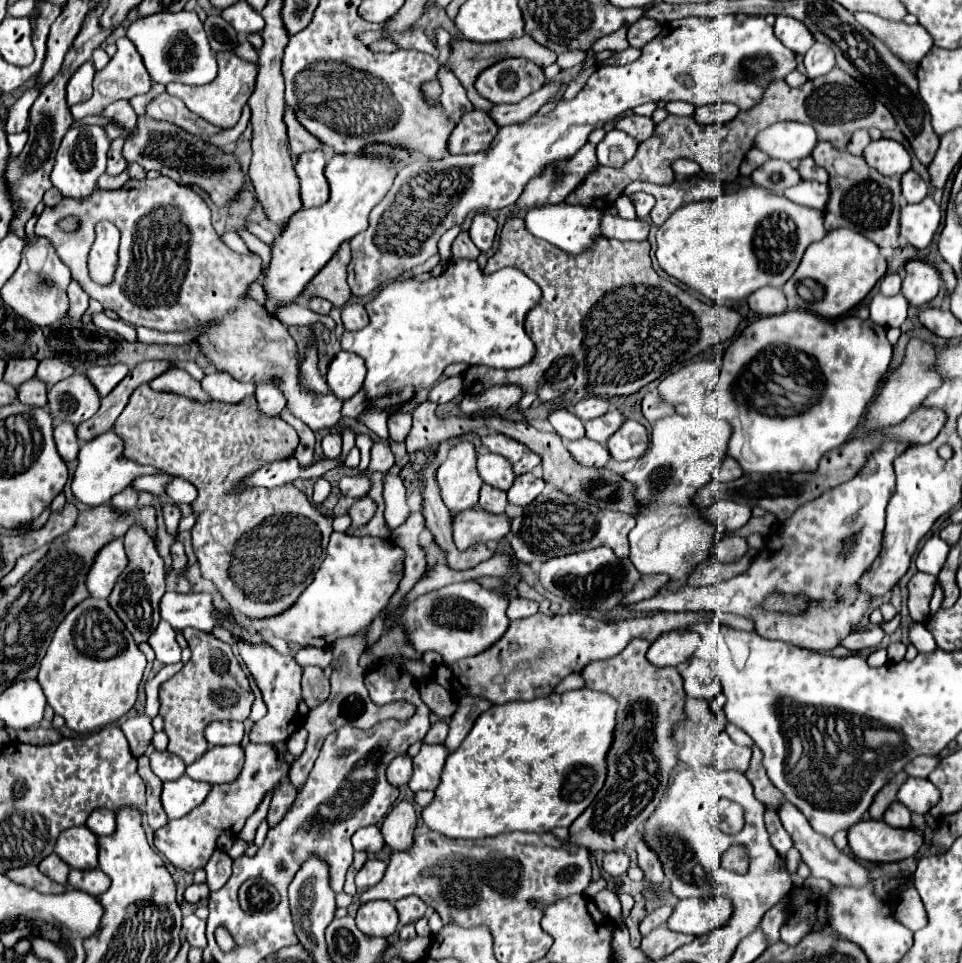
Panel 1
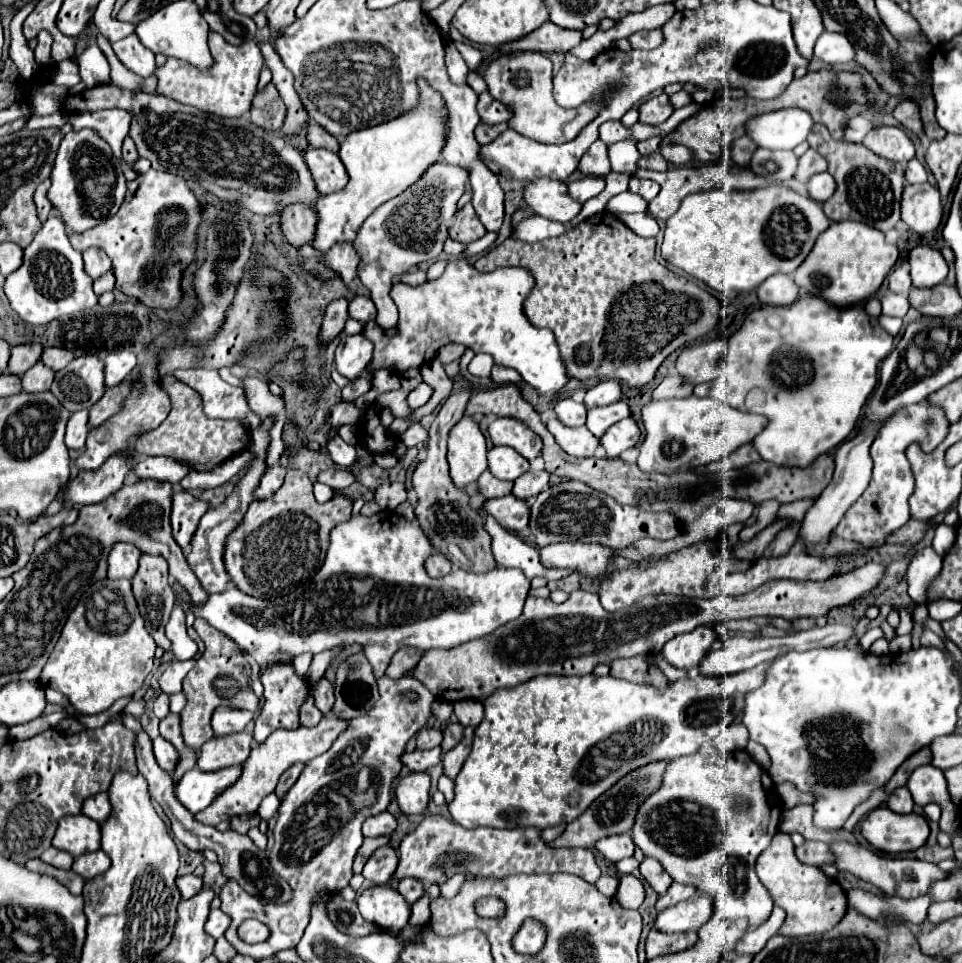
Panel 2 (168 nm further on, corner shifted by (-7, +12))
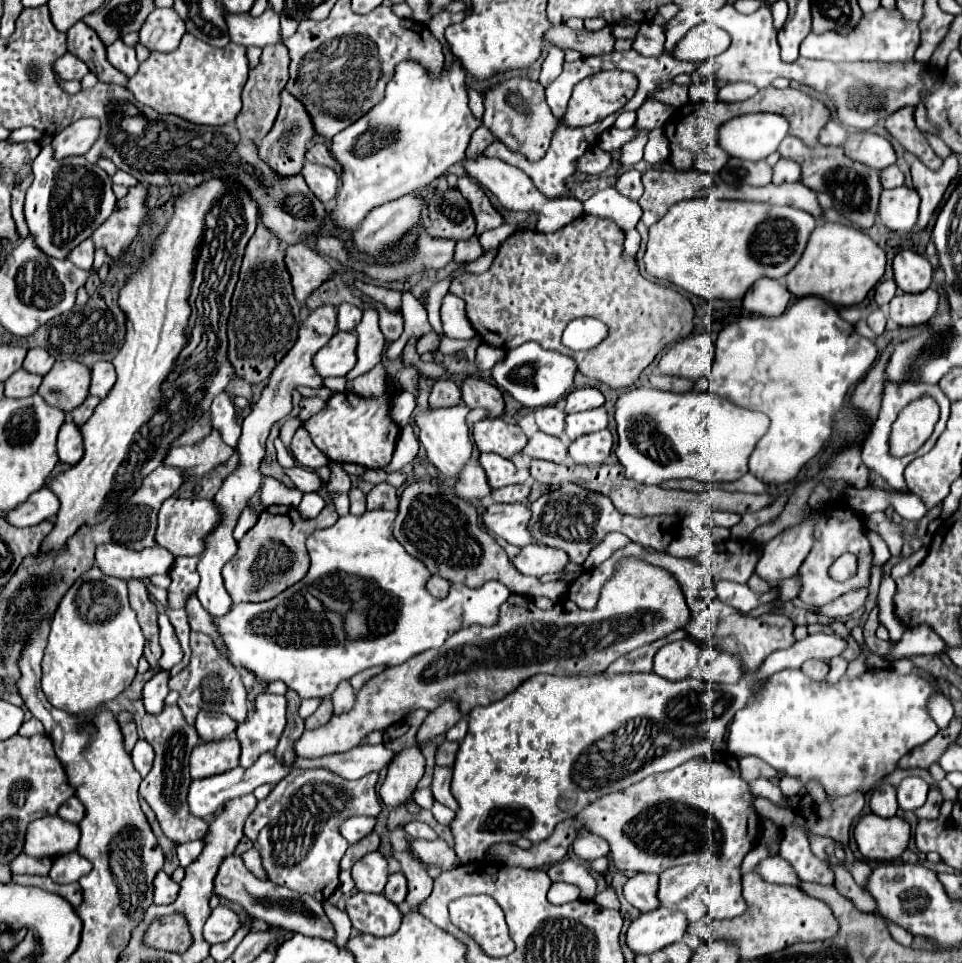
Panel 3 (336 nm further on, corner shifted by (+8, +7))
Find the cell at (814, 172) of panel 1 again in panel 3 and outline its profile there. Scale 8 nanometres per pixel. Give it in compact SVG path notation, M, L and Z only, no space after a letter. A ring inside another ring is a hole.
M779 159L773 167L773 183L795 183L801 177L801 167L791 159Z

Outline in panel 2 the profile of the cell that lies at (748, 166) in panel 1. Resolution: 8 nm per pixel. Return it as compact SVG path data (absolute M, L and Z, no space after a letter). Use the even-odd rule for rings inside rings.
M744 136L744 138L738 138L732 146L732 152L730 152L730 158L738 164L738 166L748 166L750 160L752 160L752 154L756 152L756 144L752 142L752 138Z

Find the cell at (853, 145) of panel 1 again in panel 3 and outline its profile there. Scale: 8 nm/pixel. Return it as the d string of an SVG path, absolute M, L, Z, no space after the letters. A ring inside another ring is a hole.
M829 121L819 133L819 143L821 145L841 145L845 137L847 137L847 129L837 121Z

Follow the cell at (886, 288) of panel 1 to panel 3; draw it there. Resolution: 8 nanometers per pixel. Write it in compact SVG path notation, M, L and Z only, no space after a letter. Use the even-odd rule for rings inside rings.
M893 279L891 281L879 281L875 287L877 305L887 305L895 297L895 293L897 293L897 285Z

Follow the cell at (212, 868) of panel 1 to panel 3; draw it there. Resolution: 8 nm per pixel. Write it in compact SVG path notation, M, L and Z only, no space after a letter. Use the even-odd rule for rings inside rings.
M193 841L193 843L183 843L183 845L179 845L179 847L177 847L177 857L179 857L181 867L187 867L189 863L193 863L193 861L199 857L201 849L203 849L203 843L201 843L201 841Z

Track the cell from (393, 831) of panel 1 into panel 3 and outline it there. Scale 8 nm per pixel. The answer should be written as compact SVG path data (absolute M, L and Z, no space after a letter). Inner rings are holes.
M403 747L389 763L387 777L379 789L379 795L387 807L403 805L415 791L419 779L425 773L425 757L421 747Z

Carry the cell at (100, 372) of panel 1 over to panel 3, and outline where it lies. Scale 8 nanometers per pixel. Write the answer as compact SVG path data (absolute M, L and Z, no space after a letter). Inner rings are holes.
M99 361L93 365L93 375L91 375L91 395L105 399L115 383L115 367L113 363Z

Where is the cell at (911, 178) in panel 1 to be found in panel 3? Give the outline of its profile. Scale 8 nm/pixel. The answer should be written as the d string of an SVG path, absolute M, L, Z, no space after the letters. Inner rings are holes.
M891 165L887 169L881 171L881 185L883 189L895 189L895 187L901 187L903 185L903 173L899 171L897 165Z

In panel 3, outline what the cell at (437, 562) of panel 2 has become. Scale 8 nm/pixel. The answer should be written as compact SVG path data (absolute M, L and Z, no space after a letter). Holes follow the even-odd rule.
M431 577L429 583L427 583L427 591L433 595L433 597L447 597L451 589L451 583L447 579L441 579L441 577Z

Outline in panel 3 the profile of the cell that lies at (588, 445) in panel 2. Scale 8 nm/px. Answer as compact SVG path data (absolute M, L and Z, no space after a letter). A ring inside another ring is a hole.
M537 431L537 433L527 441L527 445L523 447L521 453L529 455L531 459L565 463L565 461L567 461L567 443L561 441L559 437L545 435L545 433Z

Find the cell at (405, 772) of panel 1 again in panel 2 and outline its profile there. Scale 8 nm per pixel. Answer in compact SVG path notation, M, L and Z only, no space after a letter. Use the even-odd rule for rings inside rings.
M422 728L416 736L416 750L428 750L442 742L442 732L436 728Z

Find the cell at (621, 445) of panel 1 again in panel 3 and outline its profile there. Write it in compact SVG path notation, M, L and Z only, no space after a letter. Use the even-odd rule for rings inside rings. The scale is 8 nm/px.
M609 429L589 433L585 437L577 437L569 443L569 455L579 465L601 465L603 459L611 453L613 437Z

